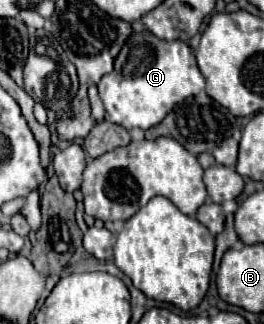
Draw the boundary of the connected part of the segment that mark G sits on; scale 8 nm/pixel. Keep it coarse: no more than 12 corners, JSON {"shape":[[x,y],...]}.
{"shape":[[133,31],[97,87],[109,121],[151,129],[205,77],[185,41]]}

